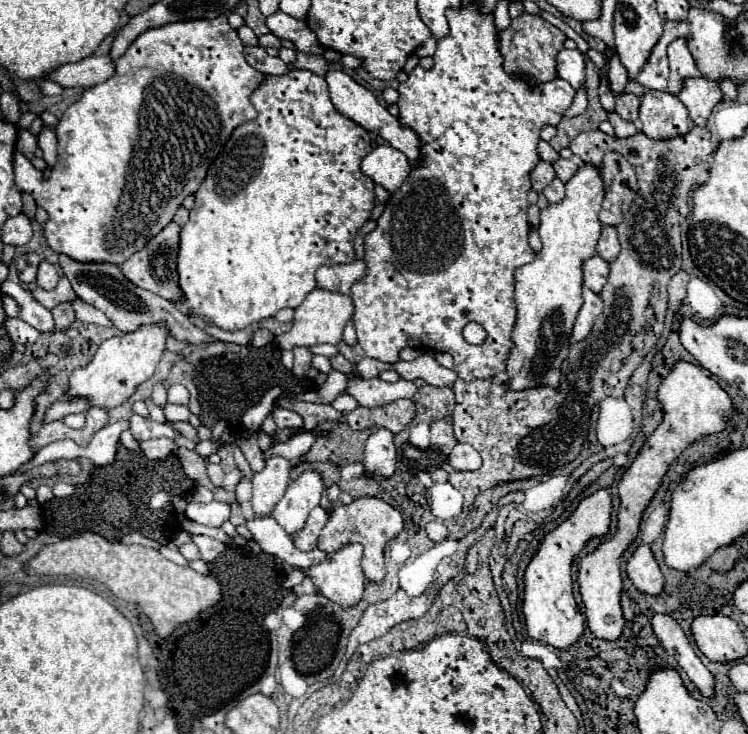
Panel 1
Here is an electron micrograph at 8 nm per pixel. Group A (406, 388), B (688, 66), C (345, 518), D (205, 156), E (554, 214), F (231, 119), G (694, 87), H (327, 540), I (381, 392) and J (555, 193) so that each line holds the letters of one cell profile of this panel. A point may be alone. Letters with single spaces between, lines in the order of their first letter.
A I
B
C H
D F
E
G
J

